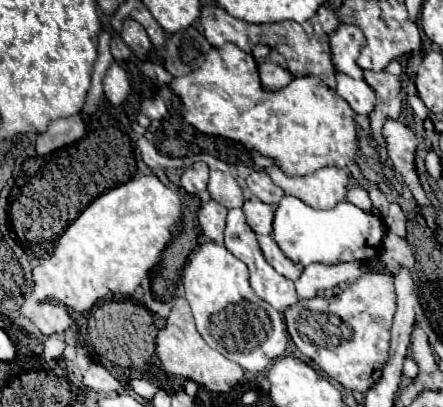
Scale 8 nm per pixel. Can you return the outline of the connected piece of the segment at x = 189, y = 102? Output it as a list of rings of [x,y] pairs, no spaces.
[[[224,44],[220,48],[212,48],[206,54],[206,60],[202,68],[198,68],[198,72],[172,78],[168,88],[180,98],[186,110],[184,120],[190,122],[196,130],[210,136],[222,136],[240,142],[248,150],[256,150],[262,156],[272,158],[288,176],[306,176],[324,166],[346,168],[356,158],[358,122],[356,122],[356,112],[350,108],[350,104],[346,104],[346,100],[342,100],[332,88],[322,84],[318,76],[294,78],[288,86],[268,92],[260,84],[254,56],[242,52],[236,44]]]

